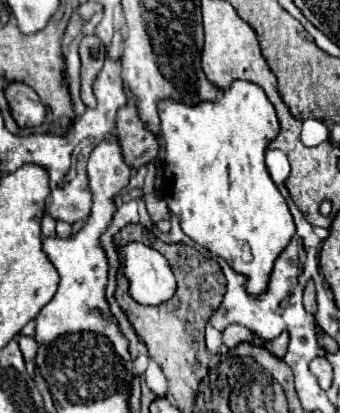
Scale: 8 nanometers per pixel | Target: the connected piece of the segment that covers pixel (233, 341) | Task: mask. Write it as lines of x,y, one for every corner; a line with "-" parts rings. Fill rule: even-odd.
232,324
228,326
224,332
222,332
222,340
228,348
234,348
238,346
240,342
254,342
254,334
246,328
246,326
240,326
240,324

